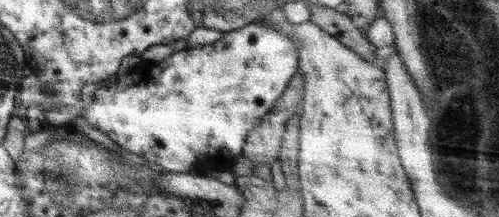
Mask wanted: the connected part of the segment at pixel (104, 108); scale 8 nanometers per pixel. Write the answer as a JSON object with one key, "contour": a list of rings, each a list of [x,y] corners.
{"contour":[[[265,21],[251,23],[233,31],[225,32],[220,40],[216,40],[211,44],[195,48],[184,48],[183,50],[177,50],[175,54],[171,54],[169,58],[165,58],[163,62],[159,62],[159,80],[145,80],[143,82],[143,94],[141,94],[141,84],[133,84],[129,88],[125,88],[123,84],[123,78],[115,78],[115,82],[111,84],[105,84],[101,86],[93,94],[93,102],[89,103],[82,113],[77,113],[83,116],[93,128],[97,128],[99,132],[107,134],[113,142],[122,148],[123,151],[133,152],[137,156],[146,159],[149,163],[155,162],[165,168],[165,170],[171,173],[187,173],[190,169],[195,168],[194,164],[197,162],[211,162],[211,160],[221,159],[225,156],[237,156],[242,152],[244,142],[247,138],[247,133],[251,132],[259,123],[260,118],[267,114],[275,104],[275,101],[281,96],[281,93],[285,92],[287,84],[291,81],[291,78],[298,74],[298,62],[296,44],[294,40],[287,36],[284,32],[281,32],[276,26],[271,23],[265,23]]]}

